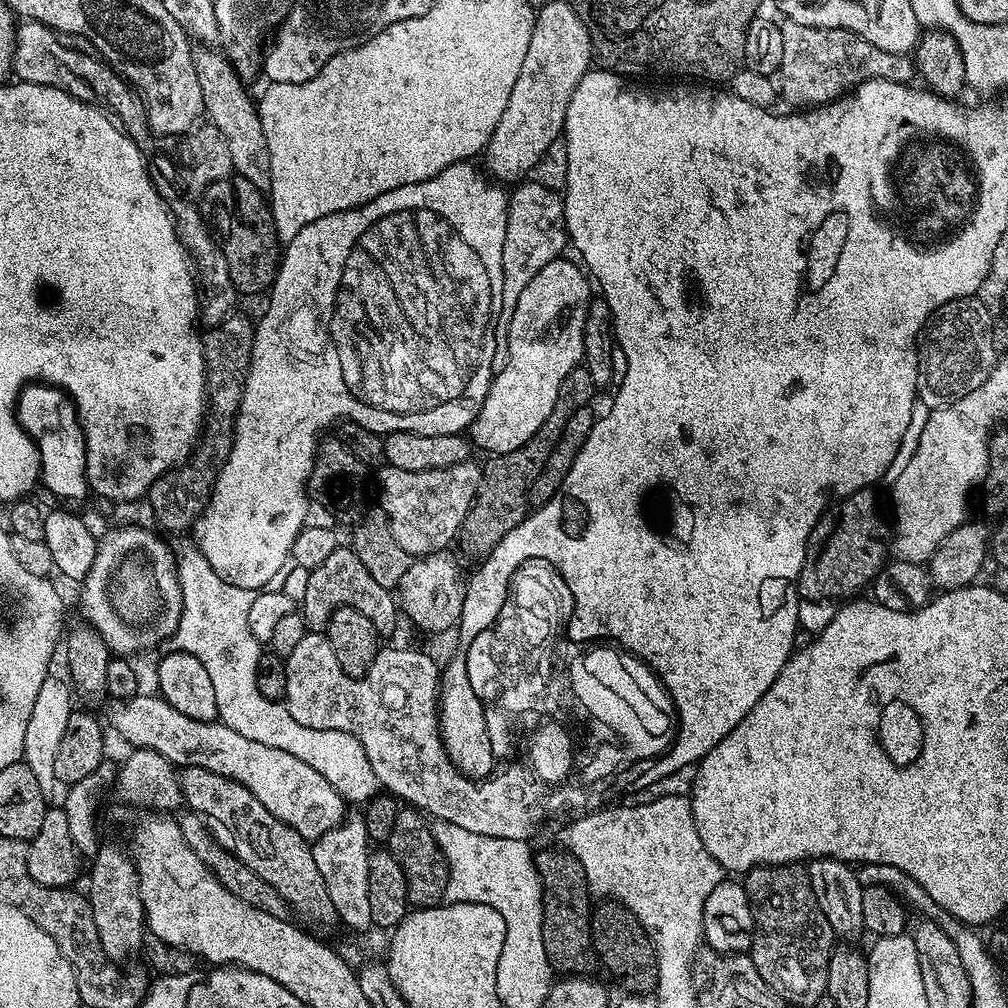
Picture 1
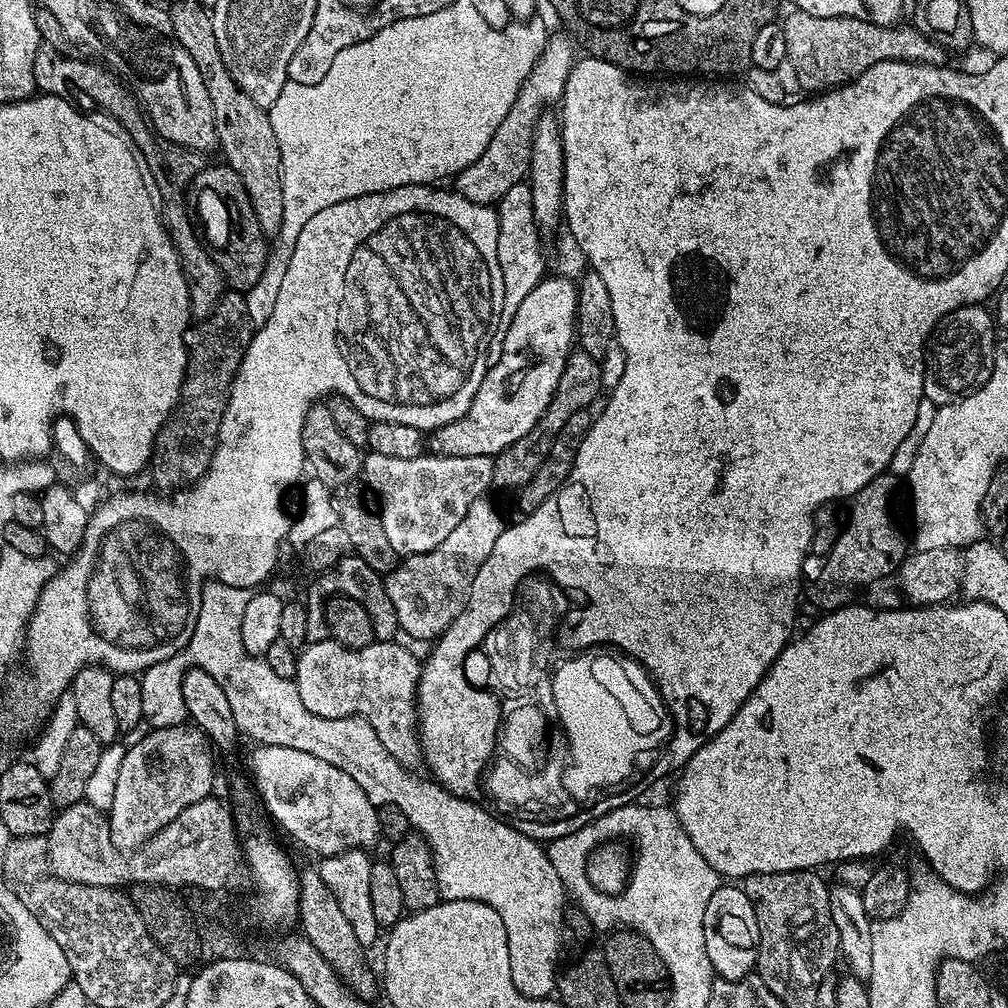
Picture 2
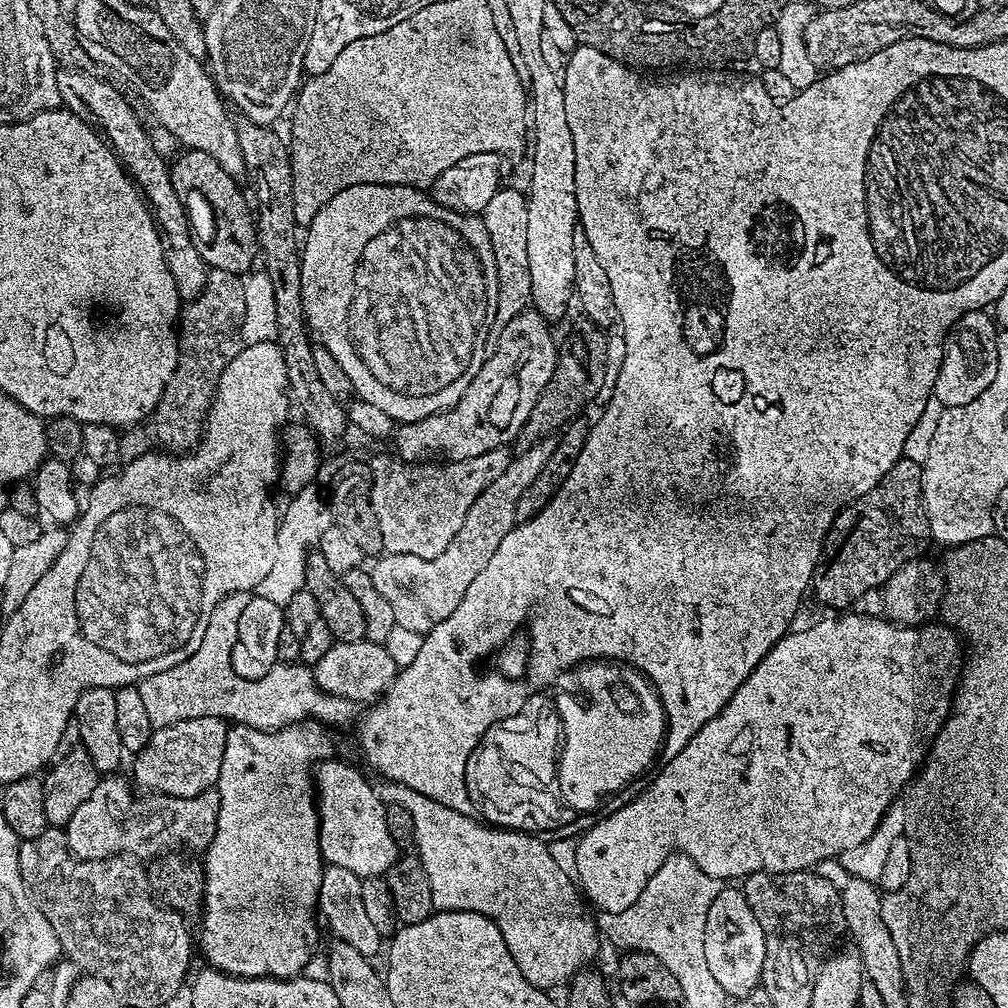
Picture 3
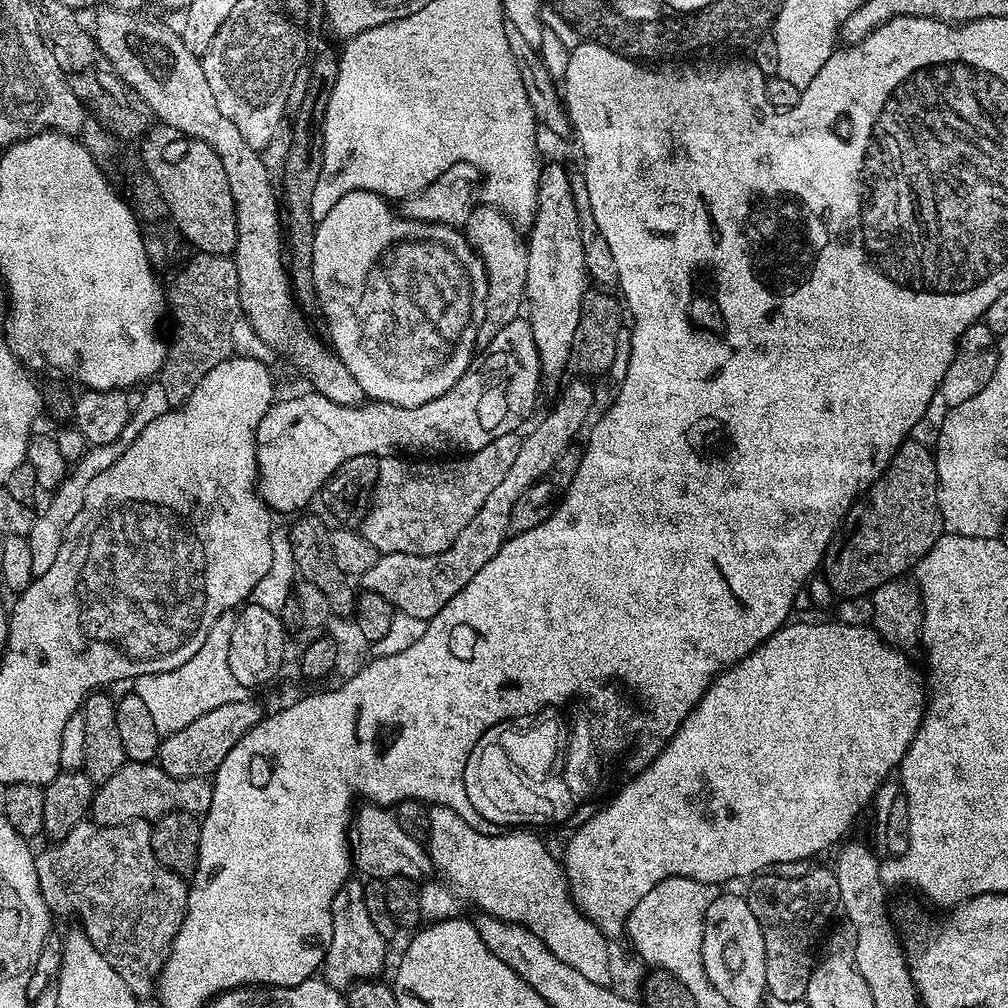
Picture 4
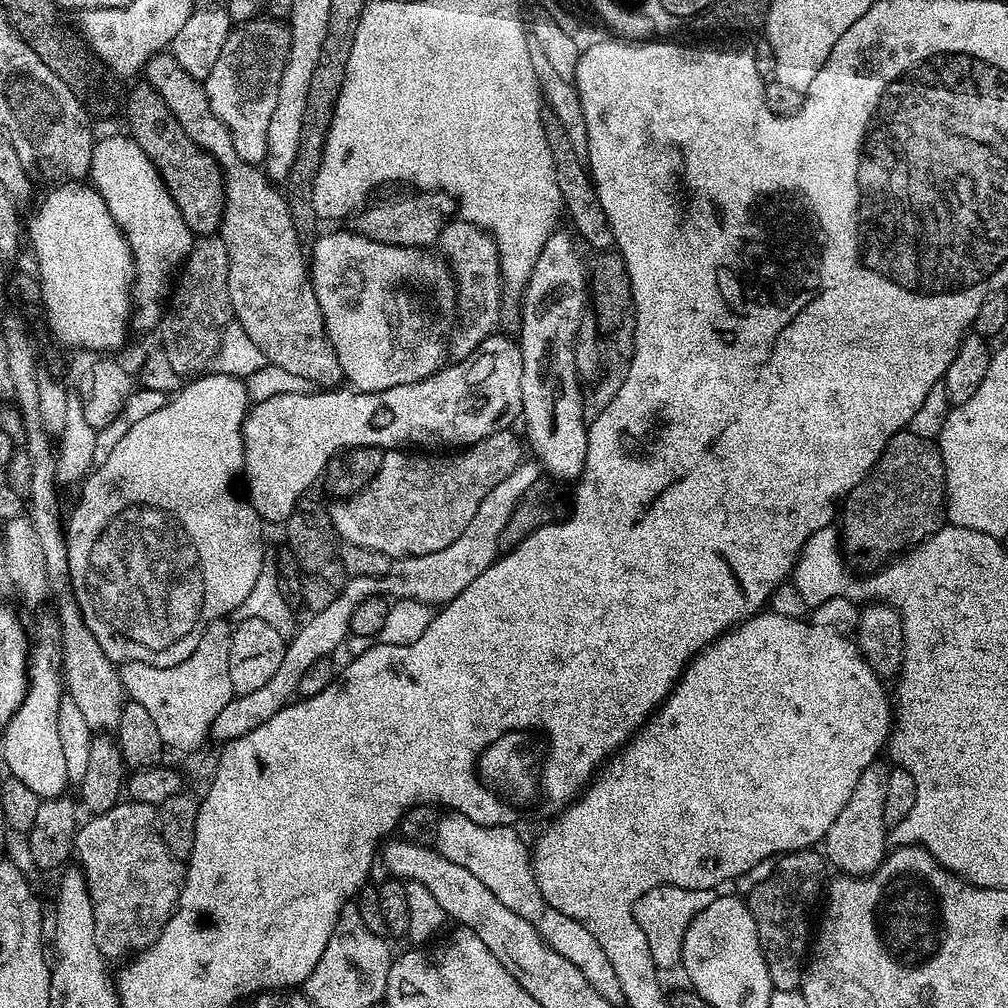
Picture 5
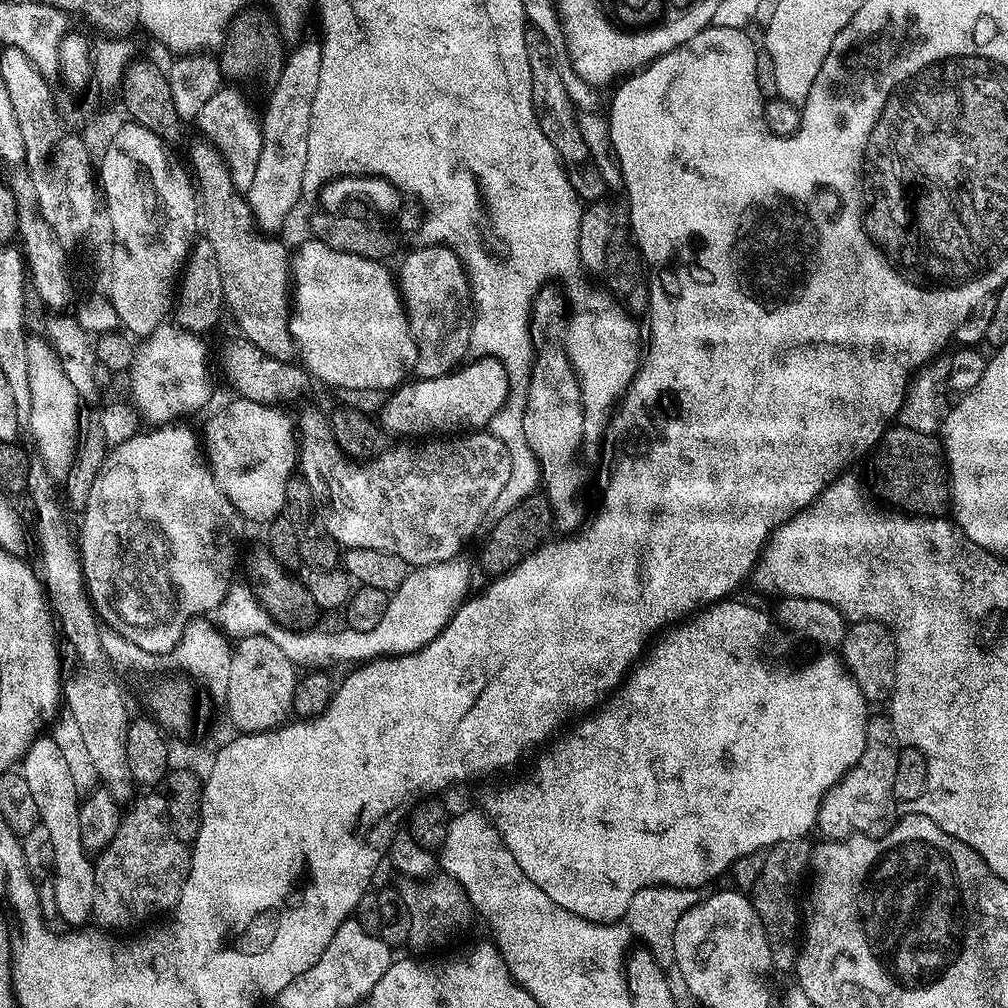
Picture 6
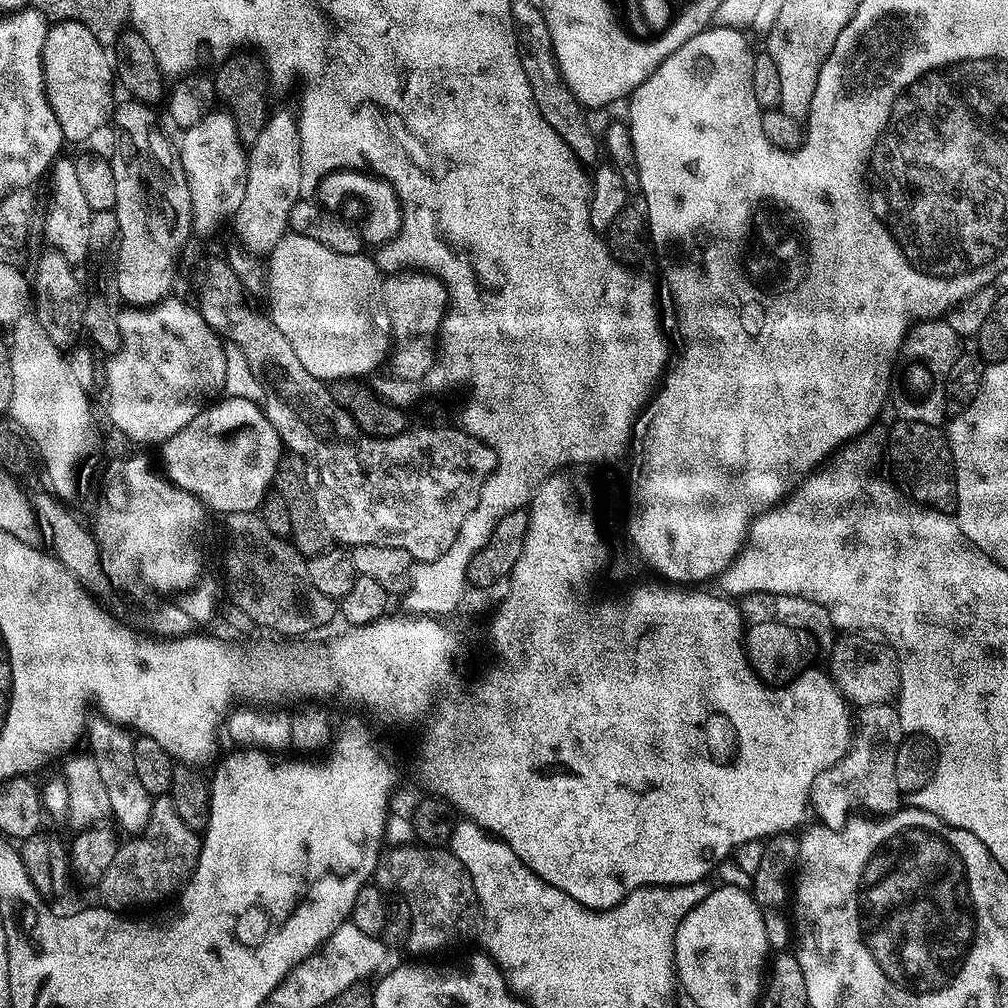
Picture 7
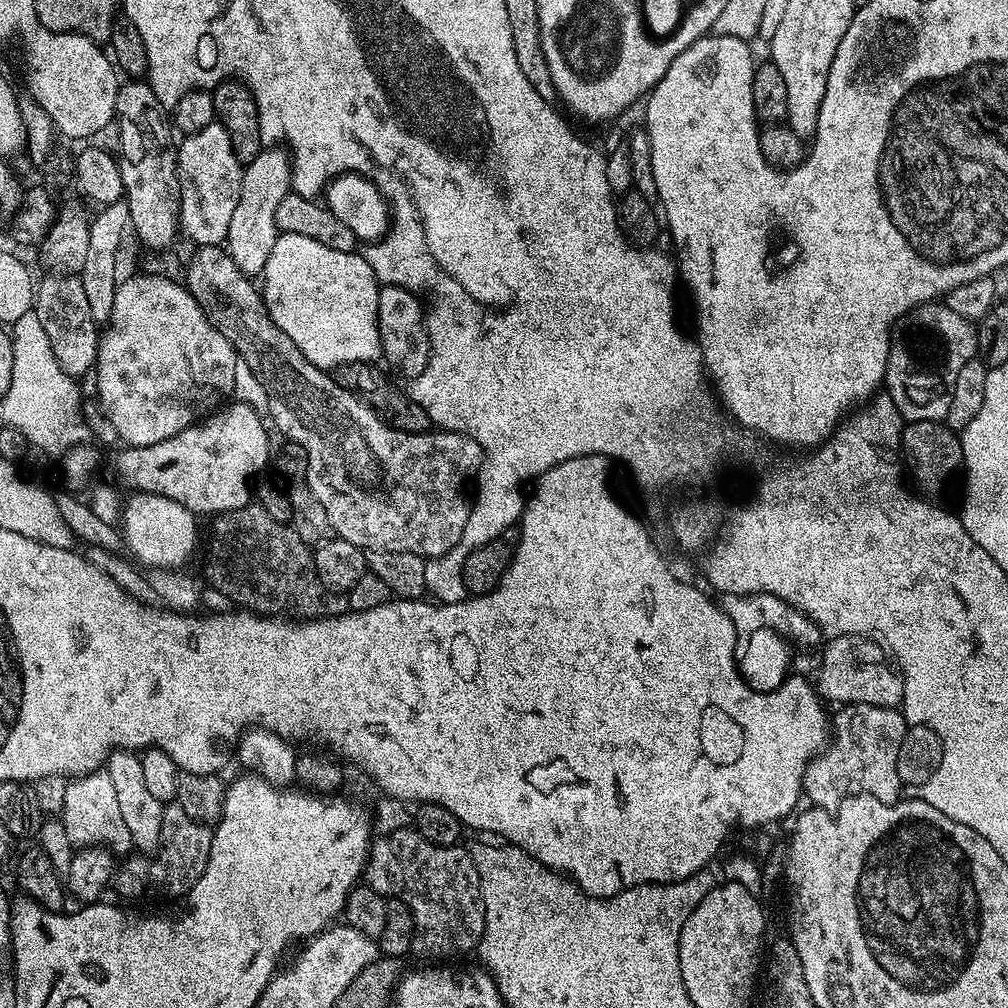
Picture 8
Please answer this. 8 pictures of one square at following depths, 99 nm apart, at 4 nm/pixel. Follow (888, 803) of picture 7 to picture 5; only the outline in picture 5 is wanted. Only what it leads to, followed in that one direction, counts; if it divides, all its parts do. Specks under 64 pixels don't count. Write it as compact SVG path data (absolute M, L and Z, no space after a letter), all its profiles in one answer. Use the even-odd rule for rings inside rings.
M877 762L866 766L866 770L858 778L858 786L854 786L854 794L850 794L850 802L842 806L842 814L834 818L834 826L830 826L822 841L823 851L831 867L833 864L836 870L849 876L867 876L884 861L886 855L884 843L889 843L890 826L883 818L883 811L889 769L883 768L882 764Z

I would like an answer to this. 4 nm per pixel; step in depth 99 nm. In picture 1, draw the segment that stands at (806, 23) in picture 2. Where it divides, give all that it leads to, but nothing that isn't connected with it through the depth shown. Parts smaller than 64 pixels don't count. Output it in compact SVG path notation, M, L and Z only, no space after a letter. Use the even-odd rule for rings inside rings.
M784 18L779 21L782 30L782 66L778 73L778 92L793 109L807 110L828 104L831 100L839 100L847 96L859 84L867 80L911 81L918 69L907 55L898 52L887 52L879 49L874 42L868 42L858 34L845 28L819 28L818 26L802 26L798 22Z

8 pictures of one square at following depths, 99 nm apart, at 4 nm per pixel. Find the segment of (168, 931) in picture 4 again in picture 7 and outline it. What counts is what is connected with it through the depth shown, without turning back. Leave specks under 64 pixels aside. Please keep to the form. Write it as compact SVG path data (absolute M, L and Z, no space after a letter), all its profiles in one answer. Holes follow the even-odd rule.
M171 795L155 797L146 826L140 832L129 835L127 839L128 841L125 839L119 845L114 862L110 863L110 868L102 874L98 881L100 896L104 899L101 900L103 907L124 914L129 911L127 908L131 904L156 904L159 900L166 899L167 896L175 897L194 874L200 857L202 840L197 829L186 826L186 822L182 822L182 818L178 818L178 810L174 810Z

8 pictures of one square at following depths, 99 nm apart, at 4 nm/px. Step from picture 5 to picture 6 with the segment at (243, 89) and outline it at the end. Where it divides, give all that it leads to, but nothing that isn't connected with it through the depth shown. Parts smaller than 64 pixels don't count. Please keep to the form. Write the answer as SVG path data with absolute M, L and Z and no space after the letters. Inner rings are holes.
M221 86L214 98L210 98L210 102L206 102L206 106L202 106L202 110L194 117L195 124L204 131L201 133L223 154L236 188L243 192L247 191L250 182L254 182L254 173L258 171L258 158L262 154L261 119L261 113L252 109L251 102L228 86Z

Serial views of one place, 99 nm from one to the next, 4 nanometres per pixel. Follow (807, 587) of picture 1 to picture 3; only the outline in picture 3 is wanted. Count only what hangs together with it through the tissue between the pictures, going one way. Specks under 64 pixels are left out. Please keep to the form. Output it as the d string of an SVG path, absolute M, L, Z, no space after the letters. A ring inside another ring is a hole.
M901 458L898 462L894 462L894 466L890 466L890 470L886 470L886 474L878 483L870 490L866 490L866 494L862 494L862 498L852 501L846 507L840 509L840 513L834 518L834 522L828 531L828 537L824 539L824 549L820 552L820 560L816 564L816 569L812 575L810 585L811 595L816 595L816 600L820 604L825 604L828 610L848 610L861 594L866 594L866 590L874 590L880 588L890 578L890 574L894 574L894 570L898 570L898 566L902 566L911 560L919 560L925 555L924 552L930 545L930 537L928 534L928 519L926 518L926 510L922 502L922 465L918 462L910 462Z

